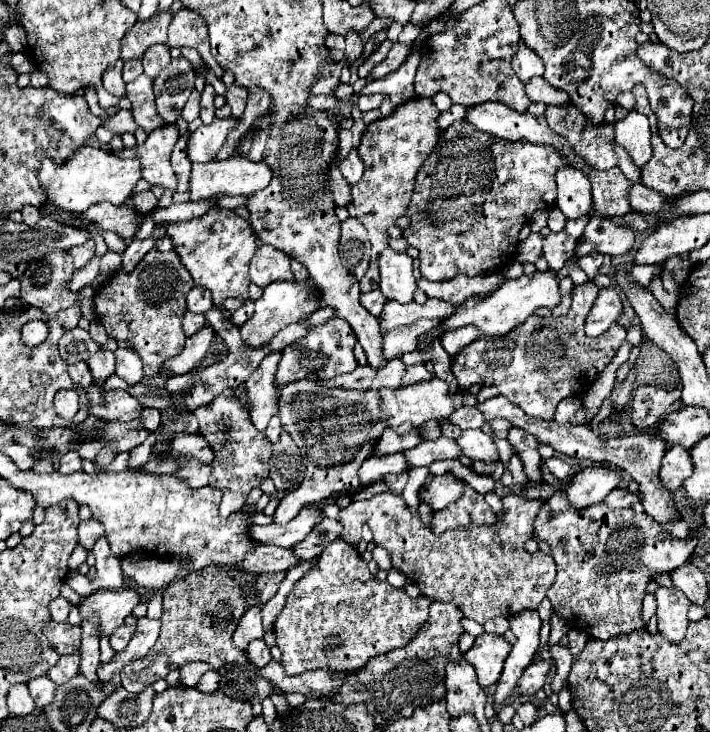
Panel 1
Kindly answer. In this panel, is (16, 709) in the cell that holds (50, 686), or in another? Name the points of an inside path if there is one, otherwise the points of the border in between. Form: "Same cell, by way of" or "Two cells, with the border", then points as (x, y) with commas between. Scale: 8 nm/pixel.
Two cells, with the border (28, 684), (30, 695), (32, 696), (32, 699), (35, 701), (37, 708)

